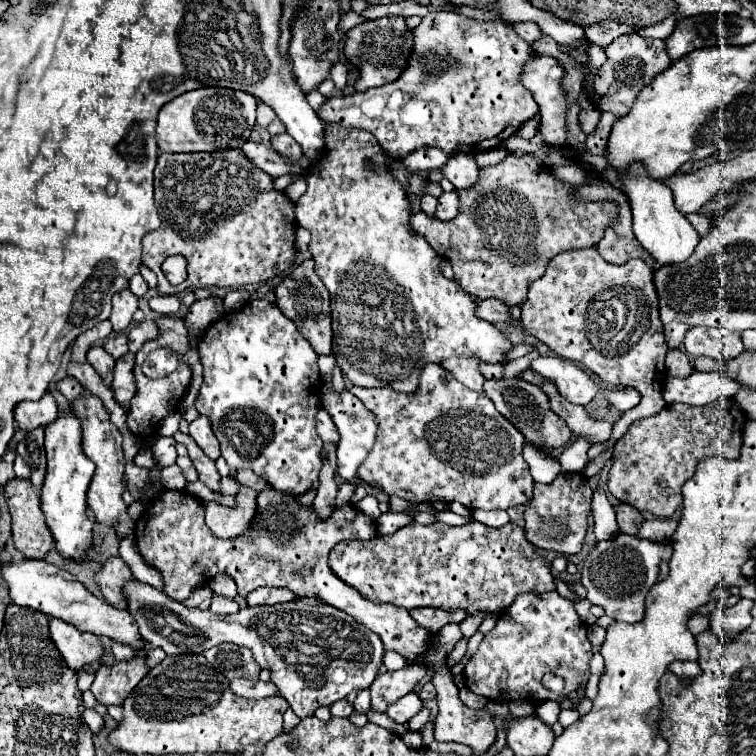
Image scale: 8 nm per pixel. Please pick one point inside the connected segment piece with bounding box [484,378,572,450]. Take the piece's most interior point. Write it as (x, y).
(525, 405)

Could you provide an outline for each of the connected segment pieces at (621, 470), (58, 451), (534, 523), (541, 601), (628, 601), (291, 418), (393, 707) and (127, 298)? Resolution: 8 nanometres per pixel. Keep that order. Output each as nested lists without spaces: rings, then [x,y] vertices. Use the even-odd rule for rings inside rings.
[[[730,398],[706,406],[668,404],[658,414],[634,422],[628,432],[616,442],[612,452],[612,468],[608,472],[608,492],[640,512],[650,512],[658,518],[670,518],[680,508],[680,488],[696,472],[702,456],[738,458],[742,446],[742,428],[746,414]]]
[[[68,410],[44,428],[46,432],[46,456],[48,472],[42,486],[42,510],[46,514],[48,528],[56,540],[56,548],[64,558],[82,560],[90,546],[92,522],[86,514],[86,490],[94,474],[94,462],[82,452],[82,424],[80,418]]]
[[[582,472],[558,474],[552,484],[534,484],[534,498],[524,512],[526,538],[540,550],[554,550],[560,554],[576,554],[582,548],[586,534],[586,518],[590,512],[592,488]]]
[[[552,590],[552,592],[544,592],[544,594],[534,594],[534,592],[524,592],[524,594],[520,594],[520,596],[516,596],[516,600],[514,600],[514,604],[512,604],[512,606],[510,606],[510,608],[506,608],[506,610],[504,610],[504,612],[502,612],[502,614],[500,614],[500,616],[498,616],[498,620],[496,620],[496,626],[494,626],[494,628],[492,628],[492,630],[490,630],[490,632],[488,632],[488,634],[486,634],[486,636],[484,636],[484,640],[482,640],[482,642],[480,642],[480,648],[478,648],[478,650],[476,650],[476,654],[474,654],[474,656],[472,656],[472,658],[470,658],[470,662],[468,662],[468,664],[466,664],[466,668],[464,668],[464,676],[466,676],[466,686],[468,686],[468,688],[470,688],[470,690],[472,690],[472,692],[474,692],[474,694],[480,694],[480,696],[484,696],[484,698],[488,698],[488,700],[500,700],[500,702],[512,702],[512,700],[526,700],[526,702],[534,702],[534,700],[554,700],[554,698],[556,698],[556,700],[562,700],[562,698],[564,698],[564,696],[566,696],[566,694],[570,694],[570,692],[574,692],[574,690],[578,690],[578,688],[580,688],[580,686],[582,686],[582,684],[586,684],[586,680],[588,680],[588,676],[590,676],[590,672],[588,672],[588,662],[590,662],[590,658],[592,658],[592,644],[590,644],[590,640],[588,640],[588,636],[586,636],[586,624],[584,624],[584,622],[582,622],[582,620],[580,620],[580,616],[578,616],[578,614],[576,614],[576,610],[574,610],[574,602],[572,602],[572,600],[568,600],[568,598],[564,598],[564,596],[560,596],[560,594],[558,594],[558,592],[556,592],[556,590]],[[546,672],[554,672],[554,674],[558,674],[558,676],[564,676],[564,680],[566,680],[566,690],[564,690],[564,692],[562,692],[562,698],[558,698],[558,696],[554,696],[554,692],[550,692],[550,690],[546,690],[546,688],[544,688],[544,686],[542,686],[542,676],[544,676],[544,674],[546,674]]]
[[[618,534],[598,542],[580,568],[580,582],[588,592],[588,600],[604,608],[606,616],[622,622],[640,622],[644,616],[644,598],[658,580],[660,560],[670,560],[668,542],[650,542],[636,536]]]
[[[258,298],[258,300],[250,300],[246,302],[240,310],[234,310],[234,312],[228,312],[224,314],[220,320],[216,320],[214,324],[208,326],[206,334],[202,336],[200,344],[198,344],[198,354],[200,354],[200,362],[204,366],[204,384],[200,388],[200,394],[198,394],[198,400],[196,400],[196,408],[200,414],[208,416],[212,420],[212,428],[214,428],[214,434],[216,438],[220,440],[220,452],[222,456],[226,458],[230,470],[242,470],[242,468],[250,468],[254,470],[258,476],[262,476],[272,488],[276,490],[284,490],[284,492],[290,492],[290,494],[296,494],[296,496],[302,496],[310,486],[318,486],[318,472],[322,468],[322,438],[318,436],[316,432],[316,410],[318,410],[318,404],[320,404],[320,398],[316,394],[316,388],[318,388],[318,380],[320,380],[320,374],[318,374],[318,354],[310,348],[310,344],[300,336],[296,324],[292,320],[288,320],[278,308],[274,302],[270,300],[264,300],[264,298]]]
[[[408,692],[408,694],[402,696],[398,702],[390,704],[388,710],[386,710],[386,714],[388,714],[394,722],[404,724],[404,722],[408,722],[408,720],[420,710],[420,706],[422,706],[422,700],[418,698],[418,694],[416,694],[416,692]]]
[[[130,290],[118,292],[112,298],[112,314],[110,314],[114,332],[122,332],[132,322],[132,314],[136,310],[138,310],[138,298]]]

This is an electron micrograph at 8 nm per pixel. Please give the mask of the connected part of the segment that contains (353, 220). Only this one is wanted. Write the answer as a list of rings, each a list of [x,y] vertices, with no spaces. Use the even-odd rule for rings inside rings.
[[[326,124],[324,128],[324,156],[318,164],[310,166],[310,172],[306,176],[308,182],[308,190],[306,194],[296,202],[296,220],[298,226],[306,228],[312,234],[312,240],[308,244],[308,250],[316,262],[316,274],[318,278],[324,282],[324,286],[330,292],[330,300],[332,300],[332,330],[334,330],[334,358],[344,374],[344,378],[348,382],[352,382],[354,386],[364,386],[364,388],[382,388],[382,386],[390,386],[396,392],[406,392],[406,394],[414,394],[418,390],[420,384],[420,372],[428,362],[442,362],[450,356],[480,356],[486,362],[504,362],[504,354],[512,348],[512,344],[508,342],[508,338],[496,330],[490,322],[480,320],[474,316],[474,300],[470,294],[466,294],[462,290],[462,286],[454,280],[444,278],[444,274],[440,272],[438,264],[440,264],[440,256],[434,252],[434,248],[430,248],[430,244],[412,232],[410,228],[410,204],[406,200],[406,192],[404,188],[394,180],[394,176],[390,174],[390,170],[384,164],[384,152],[378,144],[378,140],[374,136],[370,136],[370,132],[364,130],[348,130],[344,126],[338,124]],[[366,158],[370,158],[374,162],[374,170],[366,168]]]

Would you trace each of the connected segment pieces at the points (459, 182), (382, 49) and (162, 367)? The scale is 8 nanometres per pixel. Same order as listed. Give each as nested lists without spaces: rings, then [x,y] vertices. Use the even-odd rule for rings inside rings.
[[[454,154],[454,160],[442,166],[442,174],[454,184],[456,190],[472,188],[478,182],[478,166],[470,154]]]
[[[386,16],[378,20],[364,20],[354,26],[344,36],[344,56],[348,64],[358,72],[356,92],[366,92],[370,88],[378,88],[384,84],[392,84],[406,70],[410,54],[414,48],[414,34],[408,28],[404,16]]]
[[[160,348],[160,350],[154,350],[154,352],[146,358],[142,370],[144,370],[144,374],[150,376],[150,378],[162,378],[164,374],[168,374],[168,372],[172,372],[172,370],[176,368],[176,362],[178,362],[178,358],[174,356],[172,350]]]

